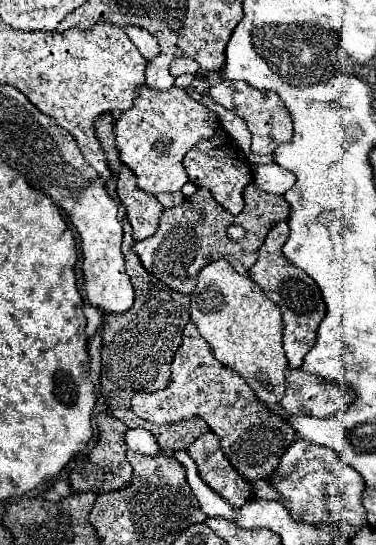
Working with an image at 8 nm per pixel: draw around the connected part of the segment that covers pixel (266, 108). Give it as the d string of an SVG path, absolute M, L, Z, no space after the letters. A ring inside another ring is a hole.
M222 81L214 87L210 87L210 97L222 103L226 109L234 111L238 117L242 117L252 133L252 153L256 155L268 155L272 153L280 143L290 141L292 135L292 119L282 103L282 99L272 91L260 91L246 81Z

